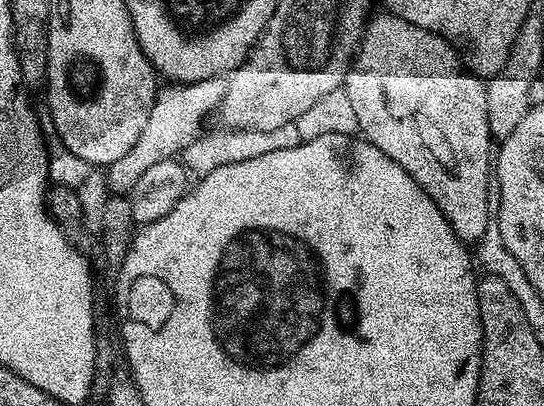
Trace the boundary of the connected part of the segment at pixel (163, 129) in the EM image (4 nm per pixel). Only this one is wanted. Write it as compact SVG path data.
M221 78L191 83L163 82L152 101L152 113L148 117L148 122L144 124L136 145L132 145L132 149L128 149L124 157L112 161L110 166L105 168L109 190L118 197L129 196L138 178L151 165L181 156L182 151L188 149L188 145L192 145L192 141L203 135L205 127L202 126L205 125L206 118L217 112L224 101L225 93L226 84Z

